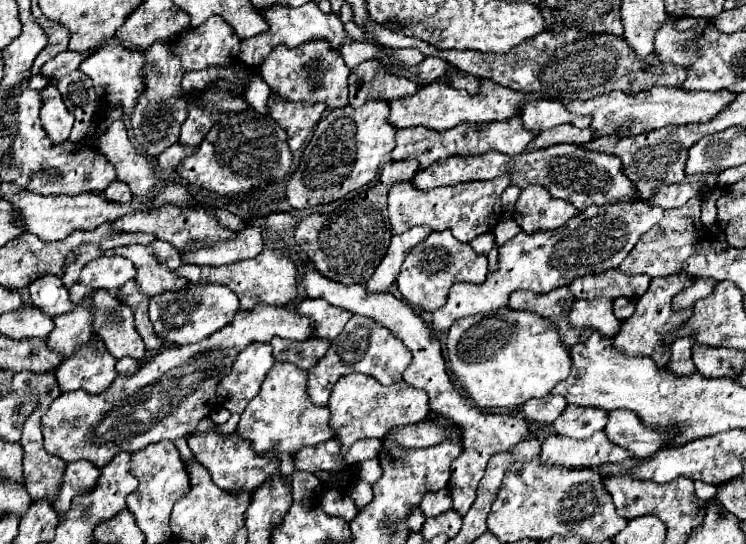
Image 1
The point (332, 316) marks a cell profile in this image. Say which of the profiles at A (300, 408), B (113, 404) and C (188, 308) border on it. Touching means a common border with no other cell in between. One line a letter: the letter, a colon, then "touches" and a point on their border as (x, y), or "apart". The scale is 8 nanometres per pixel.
A: apart
B: touches (305, 317)
C: apart

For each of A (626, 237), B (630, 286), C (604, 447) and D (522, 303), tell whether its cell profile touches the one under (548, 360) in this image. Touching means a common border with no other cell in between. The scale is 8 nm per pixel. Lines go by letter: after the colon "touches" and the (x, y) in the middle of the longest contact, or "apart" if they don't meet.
A: touches (474, 315)
B: apart
C: apart
D: touches (545, 319)

